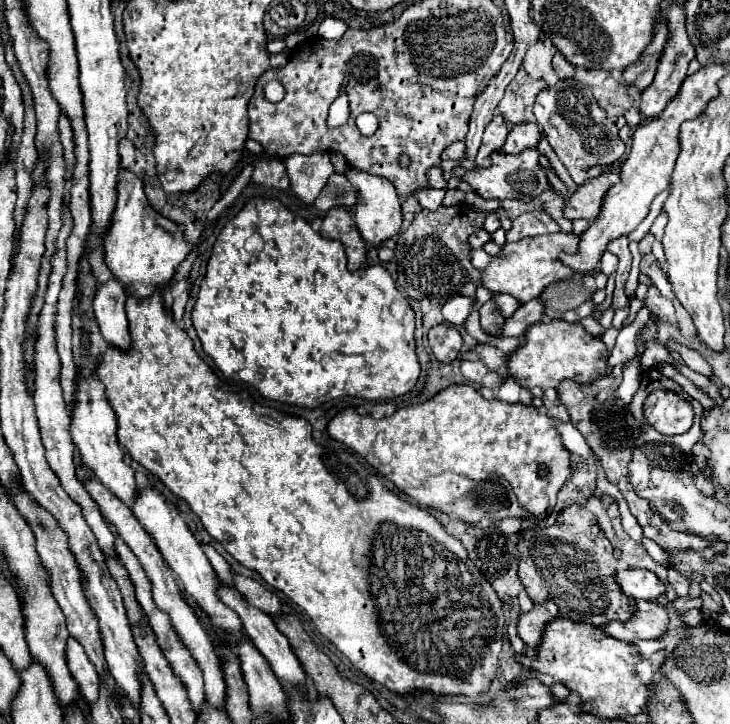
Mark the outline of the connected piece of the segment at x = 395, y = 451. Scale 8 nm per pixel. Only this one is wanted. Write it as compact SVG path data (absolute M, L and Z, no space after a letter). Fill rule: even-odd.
M450 385L432 399L408 405L382 419L358 415L348 407L328 423L328 435L364 457L368 465L390 479L420 507L442 511L470 525L478 525L480 521L496 523L504 517L542 521L550 515L556 493L570 477L568 451L550 417L540 415L532 405L510 405L496 399L484 399L472 385Z

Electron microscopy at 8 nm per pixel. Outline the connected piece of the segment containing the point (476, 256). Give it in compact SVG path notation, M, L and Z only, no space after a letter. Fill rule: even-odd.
M470 249L470 261L476 269L484 269L486 263L490 261L490 255L484 249Z

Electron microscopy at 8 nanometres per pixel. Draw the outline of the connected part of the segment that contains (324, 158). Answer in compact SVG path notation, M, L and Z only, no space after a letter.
M324 151L312 155L290 155L286 159L286 171L294 193L306 203L312 203L318 197L326 179L334 173L330 155Z

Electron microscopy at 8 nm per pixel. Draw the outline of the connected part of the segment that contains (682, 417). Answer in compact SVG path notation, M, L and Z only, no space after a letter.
M658 389L644 401L644 419L662 435L686 433L692 425L692 407L674 391Z

